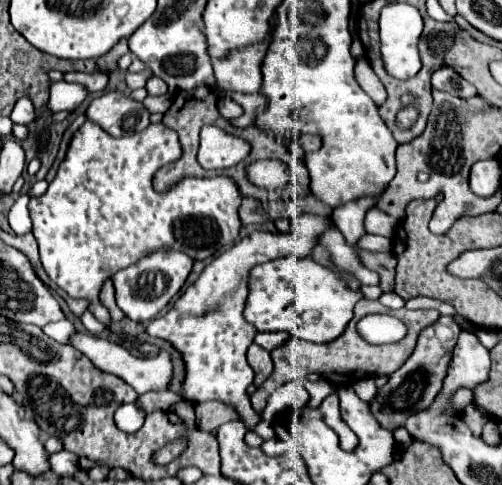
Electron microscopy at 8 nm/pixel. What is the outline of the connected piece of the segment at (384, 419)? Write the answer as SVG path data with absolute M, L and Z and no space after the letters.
M440 317L436 323L428 325L420 335L414 353L408 357L408 361L390 375L388 383L378 389L378 395L370 401L370 411L378 419L378 423L390 431L404 425L406 419L422 409L428 409L436 395L442 389L442 379L446 375L446 367L452 357L452 349L456 345L460 329L452 321L452 317Z

